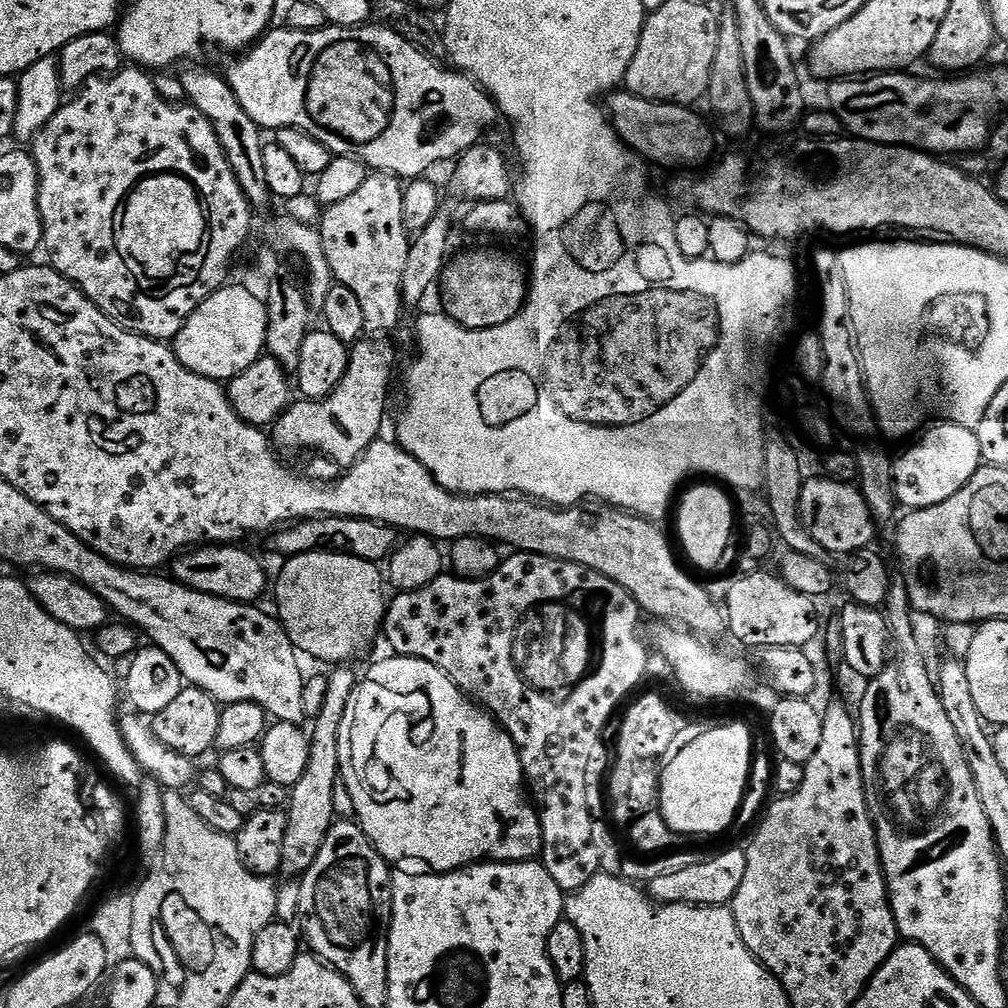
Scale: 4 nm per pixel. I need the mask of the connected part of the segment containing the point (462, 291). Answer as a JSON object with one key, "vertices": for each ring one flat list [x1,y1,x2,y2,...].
{"vertices":[[472,248,455,256,456,253,445,263,438,281,439,307,443,315,449,316,455,324,480,332,484,328,502,326,521,312,528,299,530,283,525,265,523,268,514,257,496,248]]}

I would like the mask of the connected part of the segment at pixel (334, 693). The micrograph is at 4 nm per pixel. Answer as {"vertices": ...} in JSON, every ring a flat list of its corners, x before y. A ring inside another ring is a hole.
{"vertices":[[340,666,336,673,328,676,326,686,326,702,322,702,322,710,311,721,310,762,306,762,306,770,302,770,302,778,292,785,286,811,288,825,286,838,282,838,283,871,299,877,307,872,309,866,318,858,318,850,322,850,322,842,328,836,334,821,337,819,334,810,334,788,340,780,340,731,342,718,346,714,346,702,350,702,350,694,354,694,358,683,358,676,351,672,351,667]]}

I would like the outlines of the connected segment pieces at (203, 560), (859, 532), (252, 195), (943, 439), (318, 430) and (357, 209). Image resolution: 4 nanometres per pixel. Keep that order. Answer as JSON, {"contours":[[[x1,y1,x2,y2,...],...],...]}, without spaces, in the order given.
{"contours":[[[210,544,197,546,191,550,185,550,171,561,171,579,177,580,187,588,198,590,202,594,217,596,223,600,233,600,239,604,252,604,264,592,264,587,269,587,270,576,264,573,260,560,251,556,244,546,230,544]],[[823,478,824,480,805,479,801,490,799,521,817,548,825,548,828,552,851,554,867,549,872,540,874,521,864,493,859,487,842,480]],[[192,62,181,67,178,72,179,80,187,99,192,107,200,111,214,126,214,134,218,134,218,142,230,162,230,170,234,170,234,178,238,178,238,186,246,194,249,204,253,209,260,210,270,201,270,193,266,184,266,169,262,163,265,141,260,140,262,130,242,110,242,102,234,94,234,90,228,85,227,79,208,68,203,68,203,63]],[[947,422,936,425,921,440,913,439,908,449,892,462,892,485,896,491,896,503,901,509,915,510,938,506,946,498,954,498,970,478,982,466,982,450,978,450,978,438,973,429]],[[368,338,351,345,346,374,325,400,297,399,297,404,296,401,289,403,284,413,271,425,270,440,277,449,313,448,313,453,330,459,340,465,341,469,347,470,378,439,381,435,380,427,384,424,384,407,388,404,388,379,392,376,392,362,396,354,392,350,391,342,388,341,391,339,376,338,373,339,376,340,373,344,366,339]],[[368,174,350,198,327,205,318,221,335,283,352,290,358,298,365,318,364,332,368,334,392,334,388,332,399,326,400,315,406,311,400,287,410,234,402,222,403,197,404,188,397,177]]]}

